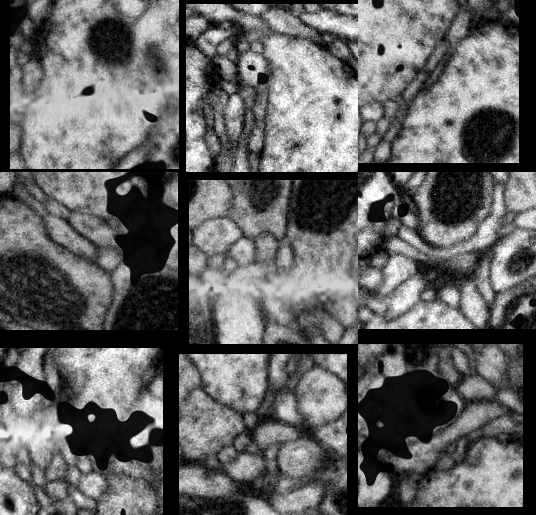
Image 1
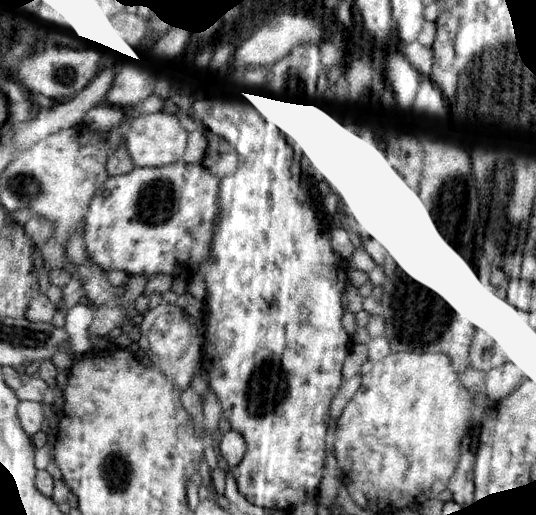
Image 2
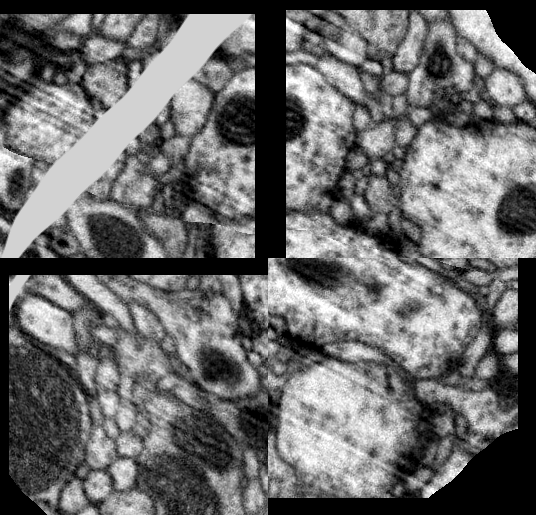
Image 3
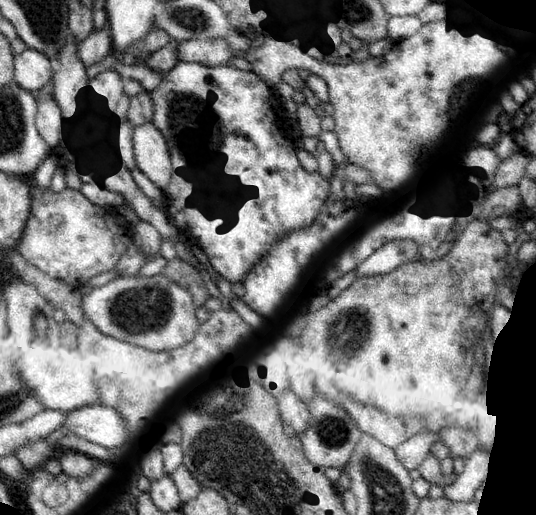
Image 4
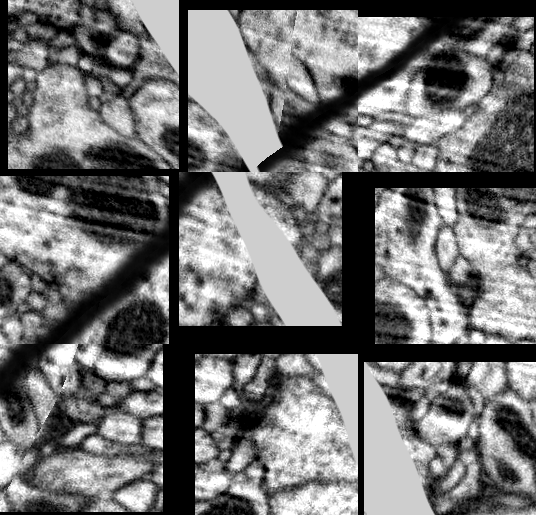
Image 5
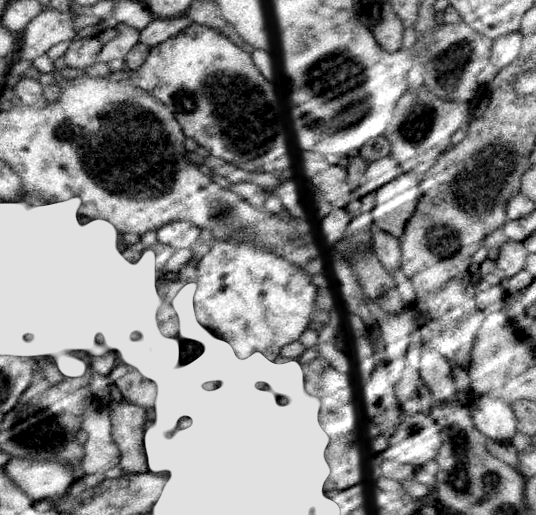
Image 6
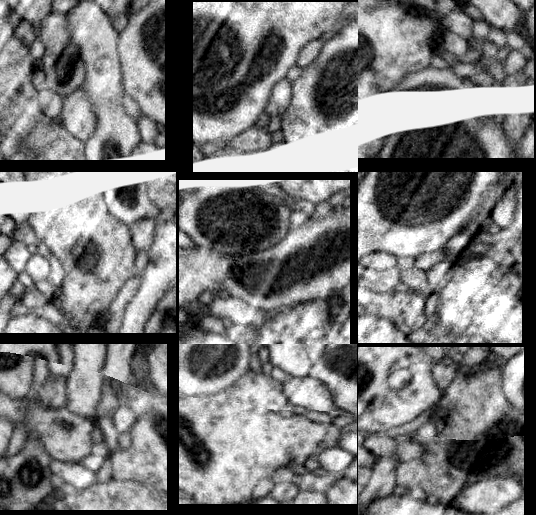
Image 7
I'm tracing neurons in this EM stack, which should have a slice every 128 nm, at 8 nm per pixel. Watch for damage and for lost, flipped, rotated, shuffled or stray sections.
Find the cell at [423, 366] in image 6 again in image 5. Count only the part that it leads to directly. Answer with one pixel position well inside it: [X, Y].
[488, 376]

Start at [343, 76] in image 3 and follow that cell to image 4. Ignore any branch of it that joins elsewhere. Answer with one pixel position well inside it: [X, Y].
[216, 51]

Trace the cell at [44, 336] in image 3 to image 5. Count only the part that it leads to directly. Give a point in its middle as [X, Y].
[526, 375]

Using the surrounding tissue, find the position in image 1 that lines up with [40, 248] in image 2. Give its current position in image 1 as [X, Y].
[442, 352]

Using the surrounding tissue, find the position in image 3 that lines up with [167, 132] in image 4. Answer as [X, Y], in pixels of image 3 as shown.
[212, 104]

